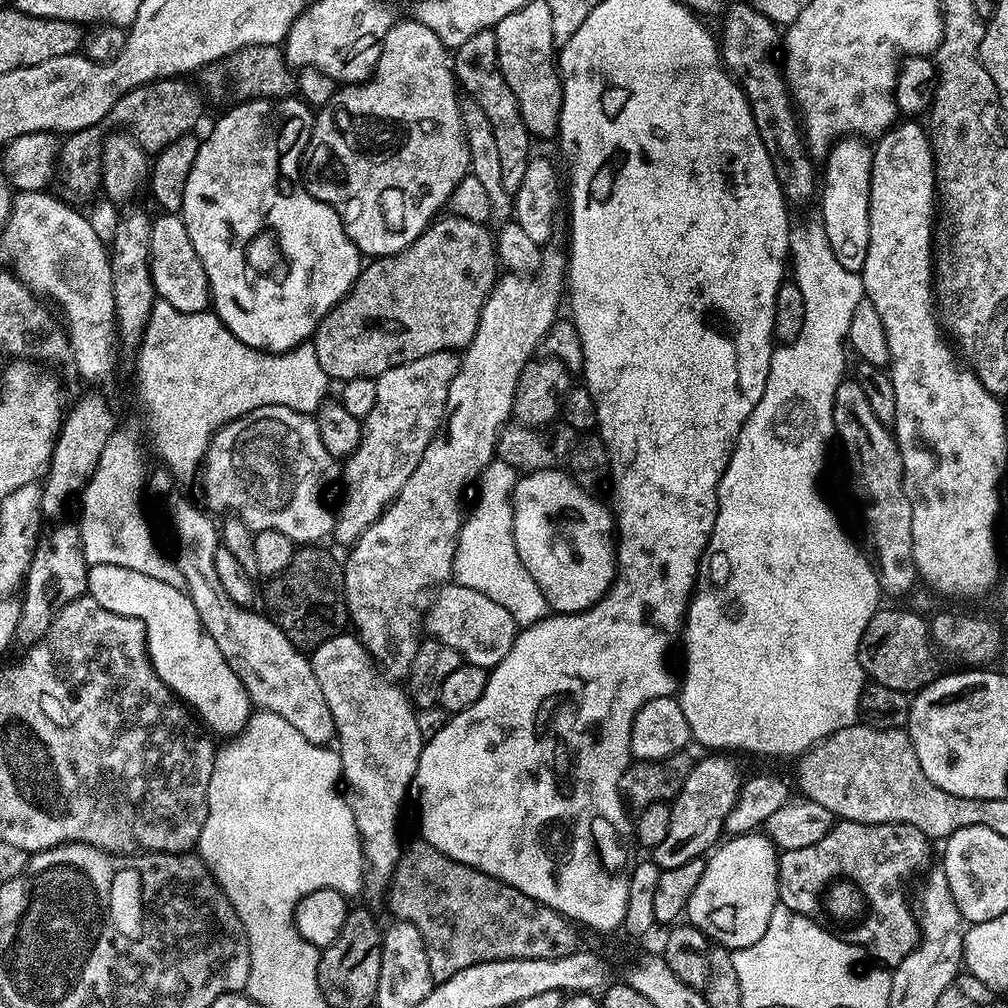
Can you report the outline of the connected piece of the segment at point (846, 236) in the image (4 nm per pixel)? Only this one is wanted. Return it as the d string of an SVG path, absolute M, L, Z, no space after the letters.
M856 138L831 149L830 155L826 160L828 170L824 174L824 213L822 213L824 229L830 242L830 250L834 250L834 258L838 258L838 262L846 270L859 273L863 273L864 271L866 246L870 246L868 194L870 192L870 178L872 177L873 149L871 147L867 148L864 144L867 143Z

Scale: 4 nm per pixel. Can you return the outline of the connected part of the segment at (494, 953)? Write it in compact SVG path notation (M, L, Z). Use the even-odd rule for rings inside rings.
M417 842L403 849L400 853L400 860L396 863L396 870L392 873L390 887L386 892L387 903L392 903L392 910L397 917L403 920L411 920L414 926L418 926L418 930L422 934L422 942L426 942L426 954L430 958L430 974L433 981L439 982L446 978L454 978L454 974L458 974L458 970L466 970L466 966L474 966L482 962L494 962L495 960L555 960L558 956L567 956L577 947L576 936L572 933L572 928L567 919L560 913L546 908L542 904L537 904L535 900L531 900L526 894L522 894L518 890L514 890L514 886L503 884L500 880L495 880L490 874L479 872L477 868L466 866L457 860L451 860L446 854L442 854L438 850L434 850L434 846Z

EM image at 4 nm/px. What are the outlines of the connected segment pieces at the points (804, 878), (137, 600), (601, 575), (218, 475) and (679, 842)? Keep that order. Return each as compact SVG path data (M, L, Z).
M840 820L833 823L831 830L814 846L802 846L802 850L793 852L783 851L779 855L779 899L789 908L793 908L798 914L805 916L808 912L816 912L816 904L822 904L824 886L830 876L858 876L858 864L872 864L874 876L880 864L888 862L888 870L902 872L902 866L926 866L926 854L934 854L933 841L922 830L918 830L909 824L859 824L853 820Z
M94 564L88 570L87 595L91 596L94 602L98 602L98 606L114 614L136 616L141 620L148 635L149 655L152 657L154 670L177 697L189 702L194 708L196 706L206 716L205 723L208 722L207 727L213 733L230 734L243 727L250 714L250 701L246 690L230 670L226 658L222 658L222 650L218 650L214 638L210 638L210 634L202 626L198 610L194 610L194 602L184 589L158 582L156 578L150 578L150 574L138 574L136 570L130 570L126 566Z
M559 467L539 468L537 472L529 472L521 475L517 479L514 490L512 491L512 533L514 534L514 542L518 550L518 558L522 558L522 566L526 566L526 570L530 574L530 578L534 578L534 582L538 586L538 590L542 590L542 594L546 598L549 609L553 613L563 614L566 612L584 612L587 608L591 608L593 604L597 604L606 593L608 587L612 584L613 577L616 576L616 542L614 539L614 517L607 507L604 508L595 500L591 491L579 488L576 481L572 479L567 471L561 470Z
M262 406L213 436L202 468L204 492L214 507L237 512L239 523L253 530L281 532L297 545L312 546L334 528L333 513L323 512L316 501L332 464L334 457L323 446L311 415L284 406Z
M697 759L686 782L681 784L679 792L671 801L670 830L667 831L666 838L662 838L662 842L658 842L656 848L651 849L652 863L663 870L682 866L682 862L703 857L721 839L730 802L739 794L741 783L742 776L739 776L726 761Z

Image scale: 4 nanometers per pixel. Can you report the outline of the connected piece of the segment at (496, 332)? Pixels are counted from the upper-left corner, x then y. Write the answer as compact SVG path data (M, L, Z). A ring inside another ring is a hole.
M541 263L535 269L536 276L532 274L508 274L501 275L497 279L492 293L486 298L482 306L482 314L478 322L478 330L474 338L463 349L459 357L460 369L454 374L448 391L448 407L446 409L446 431L442 438L429 444L414 474L408 480L406 486L410 490L410 496L422 498L422 500L454 500L454 496L465 495L464 487L479 477L480 471L494 458L496 439L500 436L500 429L509 423L512 416L512 402L515 396L515 386L525 365L533 357L532 352L541 347L544 336L557 320L556 307L560 304L560 291L566 288L566 272L563 267L556 264Z

